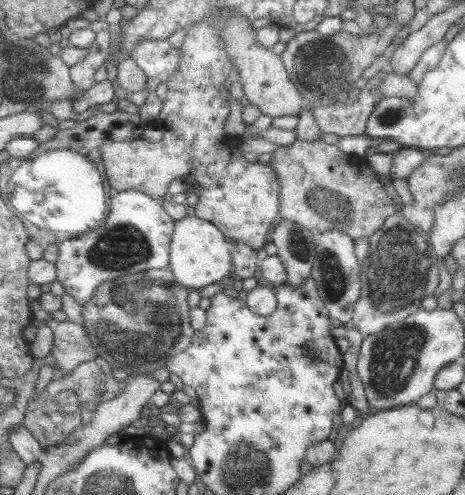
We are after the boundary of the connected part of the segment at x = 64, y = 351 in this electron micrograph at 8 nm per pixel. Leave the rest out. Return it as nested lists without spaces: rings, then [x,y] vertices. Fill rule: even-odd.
[[[51,320],[49,324],[56,333],[53,356],[57,358],[57,364],[65,376],[72,375],[80,364],[97,358],[97,351],[82,325],[70,320]]]

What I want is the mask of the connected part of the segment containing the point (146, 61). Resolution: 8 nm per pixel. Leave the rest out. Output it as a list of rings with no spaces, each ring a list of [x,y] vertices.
[[[144,39],[132,49],[131,57],[148,78],[168,82],[180,65],[180,48],[174,48],[168,39]]]

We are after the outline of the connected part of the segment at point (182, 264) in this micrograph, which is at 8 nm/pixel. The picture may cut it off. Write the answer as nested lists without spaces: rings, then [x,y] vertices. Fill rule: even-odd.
[[[197,214],[186,215],[176,221],[174,232],[171,236],[169,268],[174,272],[173,274],[176,274],[176,280],[182,286],[188,287],[190,290],[202,289],[208,284],[221,283],[226,280],[229,272],[233,270],[232,251],[232,243],[219,228],[216,228],[216,225],[203,218],[198,218]]]

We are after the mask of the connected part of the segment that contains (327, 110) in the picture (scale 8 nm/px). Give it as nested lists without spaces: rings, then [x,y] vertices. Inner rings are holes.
[[[370,79],[354,101],[337,101],[329,106],[315,107],[313,115],[320,132],[341,137],[367,135],[366,122],[376,106],[376,100],[370,90],[375,87],[376,83]]]

